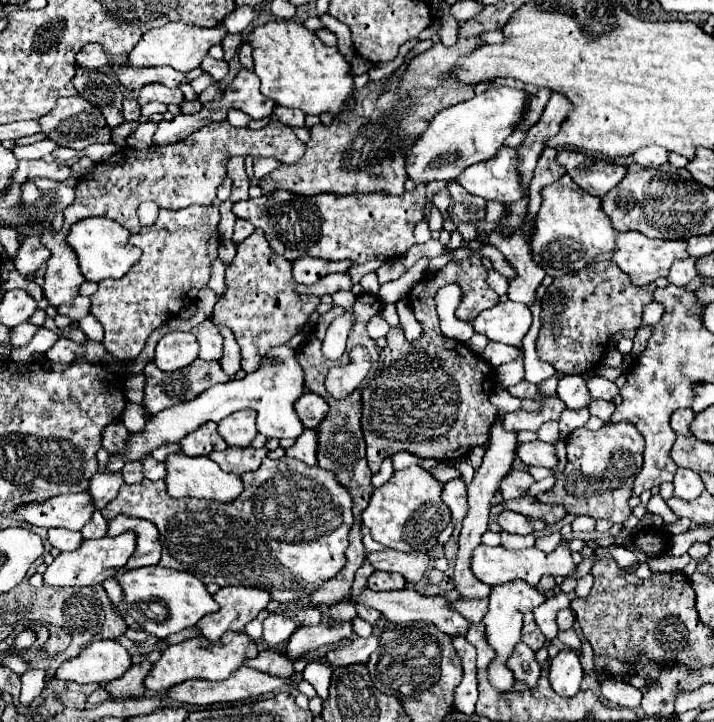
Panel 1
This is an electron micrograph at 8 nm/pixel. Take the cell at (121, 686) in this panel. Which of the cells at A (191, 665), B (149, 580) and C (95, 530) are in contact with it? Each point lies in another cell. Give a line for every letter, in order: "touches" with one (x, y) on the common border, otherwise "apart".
A: touches (144, 679)
B: apart
C: apart

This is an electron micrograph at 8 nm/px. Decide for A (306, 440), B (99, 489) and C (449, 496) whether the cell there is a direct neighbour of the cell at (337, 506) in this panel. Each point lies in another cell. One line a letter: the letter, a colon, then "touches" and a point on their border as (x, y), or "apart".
A: touches (301, 460)
B: touches (113, 498)
C: apart

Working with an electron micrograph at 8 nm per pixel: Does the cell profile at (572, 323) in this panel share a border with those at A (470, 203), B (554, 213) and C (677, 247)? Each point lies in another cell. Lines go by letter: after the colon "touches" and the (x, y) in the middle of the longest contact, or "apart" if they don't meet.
A: apart
B: touches (570, 272)
C: touches (629, 276)

